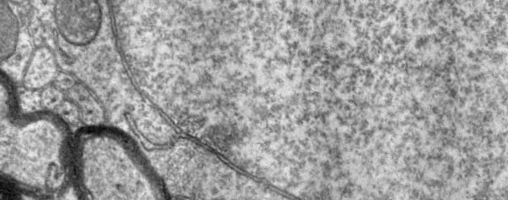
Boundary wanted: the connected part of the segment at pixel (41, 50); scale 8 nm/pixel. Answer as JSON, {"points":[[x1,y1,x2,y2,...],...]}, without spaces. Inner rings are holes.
{"points":[[46,45,38,47,26,68,22,85,26,89,42,90,54,85,59,70,53,51]]}

